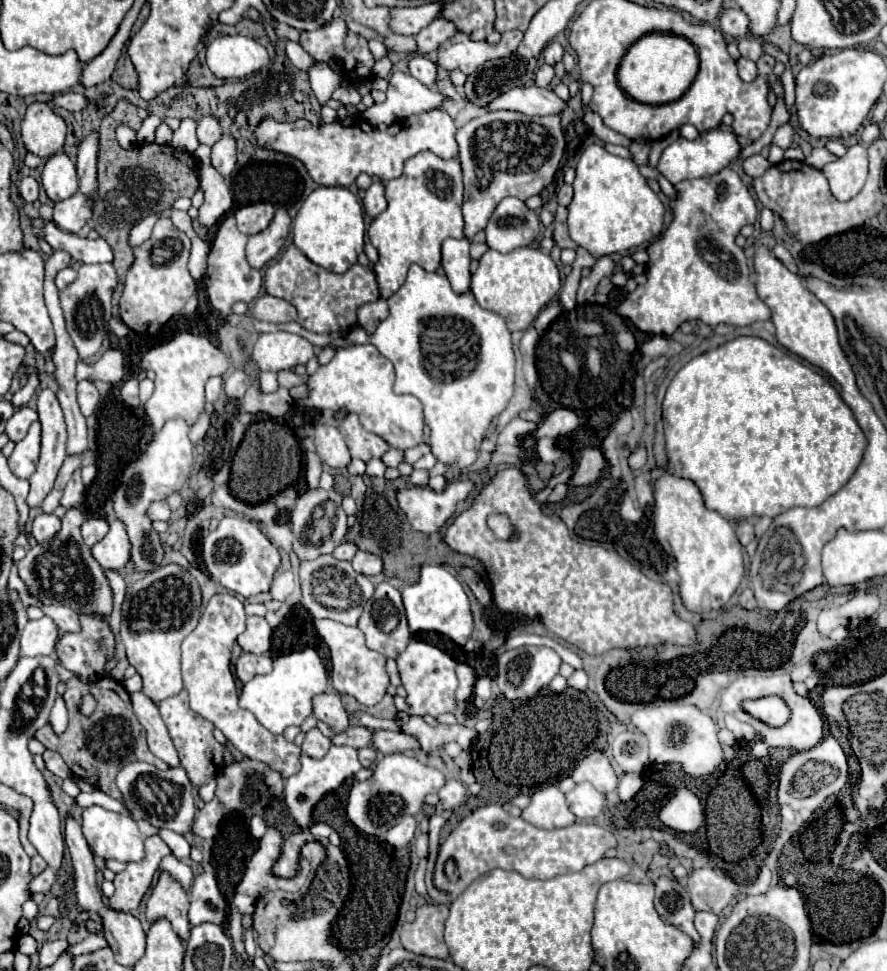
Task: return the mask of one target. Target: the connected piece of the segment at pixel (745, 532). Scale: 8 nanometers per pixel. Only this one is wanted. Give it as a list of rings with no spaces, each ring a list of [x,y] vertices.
[[[740,520],[736,524],[736,536],[738,536],[738,540],[740,540],[742,546],[750,544],[754,540],[754,526],[748,520]]]

